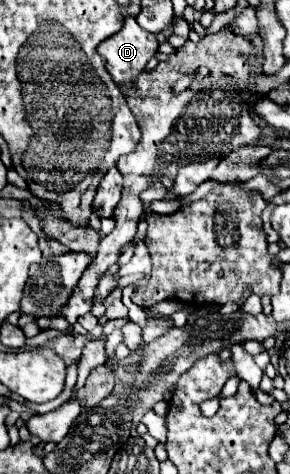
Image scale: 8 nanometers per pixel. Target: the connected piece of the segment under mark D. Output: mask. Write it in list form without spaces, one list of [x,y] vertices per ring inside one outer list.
[[[126,16],[124,28],[98,46],[98,54],[106,60],[106,68],[114,82],[130,84],[150,58],[158,52],[158,40],[152,32],[138,26],[132,16]]]

